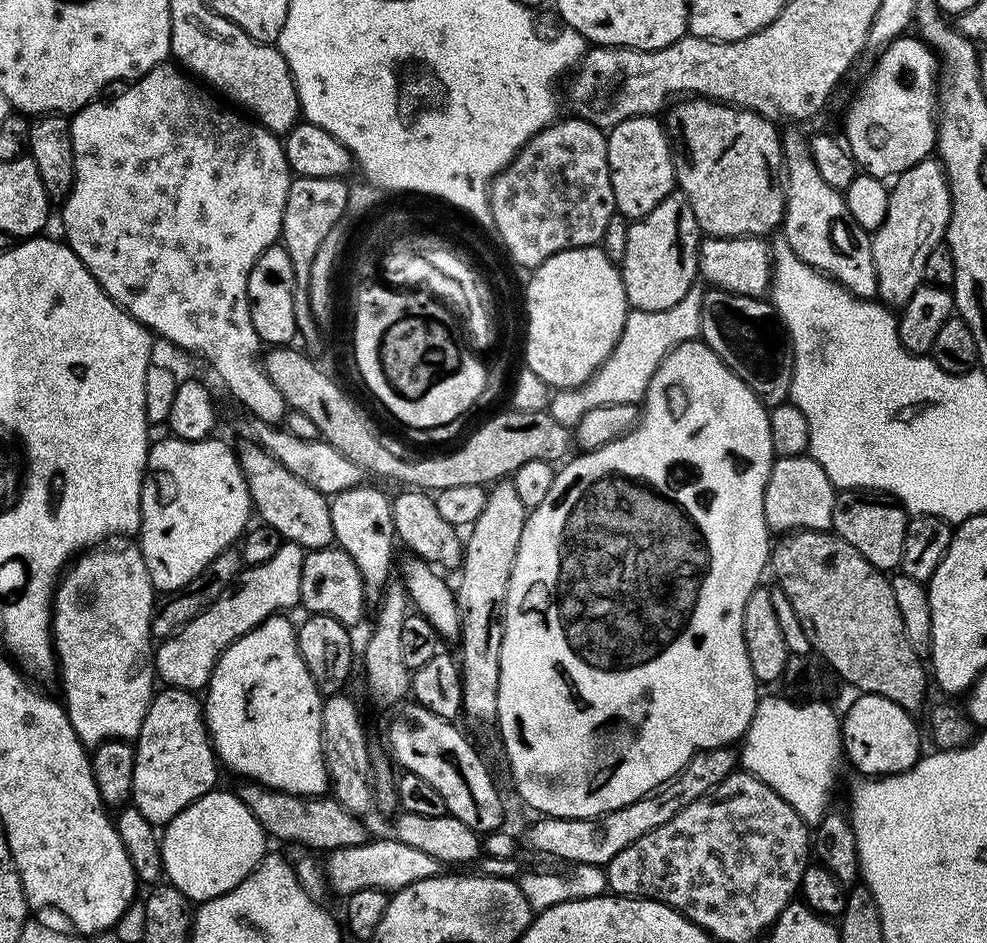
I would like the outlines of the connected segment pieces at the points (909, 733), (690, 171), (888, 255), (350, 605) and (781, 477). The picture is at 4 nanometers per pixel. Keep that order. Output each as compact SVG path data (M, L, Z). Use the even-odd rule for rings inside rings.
M860 694L842 716L842 752L863 775L868 778L897 776L910 770L922 755L920 732L916 729L913 713L898 702L882 698L878 694Z
M680 98L667 109L662 123L674 148L672 165L676 171L676 188L694 210L704 236L767 237L784 222L784 146L777 125L757 112L721 104L719 100Z
M929 158L916 163L898 177L895 177L889 189L886 221L876 229L872 236L871 254L874 257L874 268L878 286L879 301L890 308L901 308L914 294L914 290L923 283L924 264L930 252L940 244L947 235L950 206L948 180L939 161Z
M338 546L307 551L302 566L300 604L302 608L306 608L304 610L307 613L330 614L330 618L338 618L338 622L355 626L364 616L366 601L362 574L358 574L354 558L350 558L350 554L346 554Z
M811 455L781 456L773 459L770 478L766 482L766 494L764 495L764 517L769 529L776 534L789 532L827 532L832 527L832 515L834 514L834 502L837 489L830 482L826 470L818 466Z

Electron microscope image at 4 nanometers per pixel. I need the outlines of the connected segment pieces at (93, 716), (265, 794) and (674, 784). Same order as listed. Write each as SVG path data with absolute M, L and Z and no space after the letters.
M132 542L117 543L120 544L117 548L104 546L99 550L85 551L63 573L54 593L52 643L56 649L58 677L64 683L62 703L70 718L70 726L74 726L85 746L95 746L107 740L135 741L158 688L152 634L152 614L158 607L158 592L152 586L144 555L135 543L128 543Z
M240 782L240 785L235 785L234 791L246 810L258 818L262 830L273 841L285 840L288 844L301 844L304 850L327 854L346 846L362 846L370 839L365 821L346 810L346 806L342 806L331 795L295 796L255 782Z
M731 747L711 748L699 752L677 776L650 790L638 802L630 802L630 806L622 806L618 810L610 810L594 818L558 818L557 816L540 816L524 832L524 840L536 852L544 856L553 856L556 860L565 860L568 866L589 864L595 868L606 866L610 858L615 858L626 850L626 846L634 846L638 838L650 834L650 830L658 830L658 826L666 826L674 814L682 814L690 802L698 802L706 794L710 794L720 783L737 771L738 756Z

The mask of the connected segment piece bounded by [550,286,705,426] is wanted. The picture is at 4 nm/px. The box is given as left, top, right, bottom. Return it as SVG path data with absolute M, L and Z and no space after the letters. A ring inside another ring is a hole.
M694 286L681 298L674 302L670 310L632 310L626 318L626 326L622 326L622 334L614 346L612 353L602 362L600 369L578 388L565 388L557 391L550 405L552 416L558 422L574 426L588 410L596 406L611 404L639 405L650 386L650 378L658 370L658 366L675 350L679 344L695 340L700 334L702 322L702 298L705 289Z

